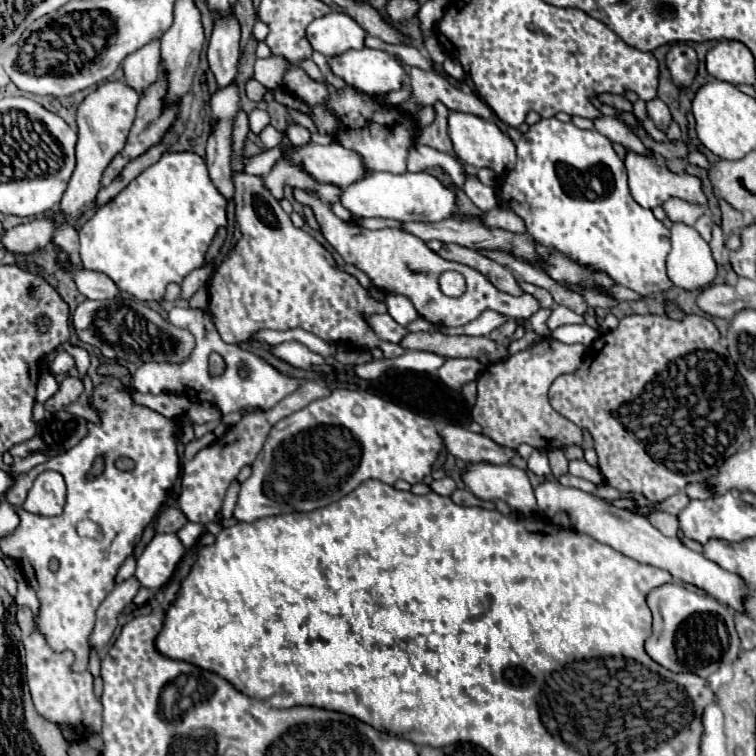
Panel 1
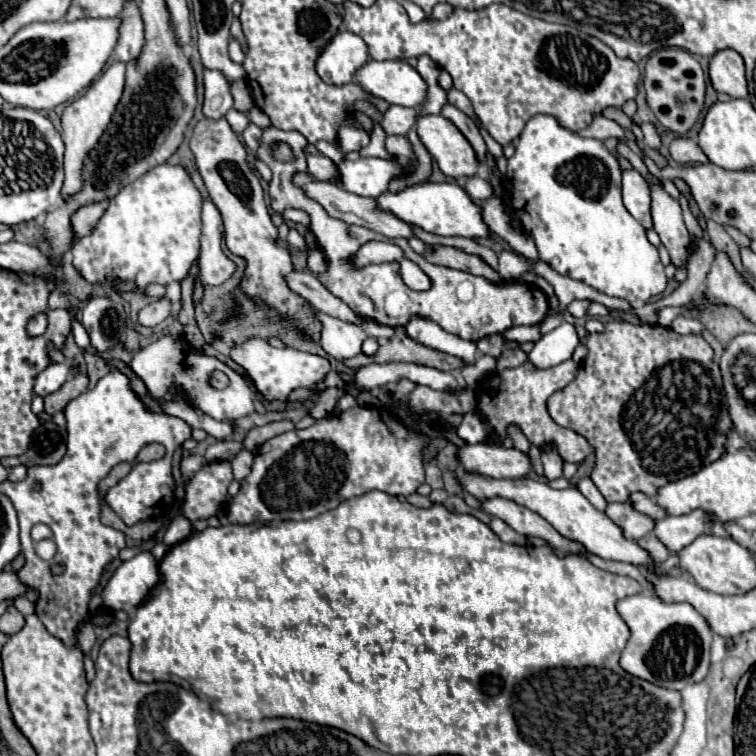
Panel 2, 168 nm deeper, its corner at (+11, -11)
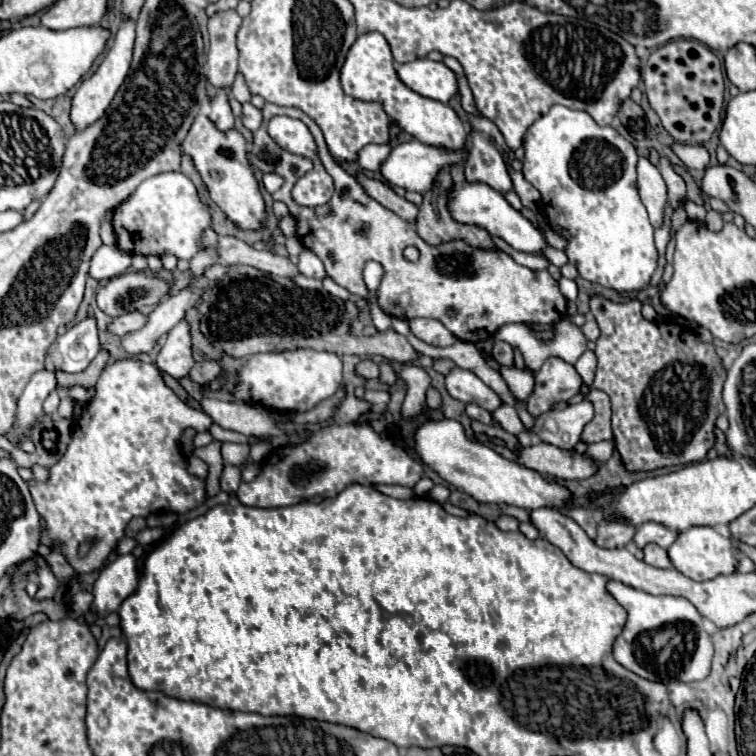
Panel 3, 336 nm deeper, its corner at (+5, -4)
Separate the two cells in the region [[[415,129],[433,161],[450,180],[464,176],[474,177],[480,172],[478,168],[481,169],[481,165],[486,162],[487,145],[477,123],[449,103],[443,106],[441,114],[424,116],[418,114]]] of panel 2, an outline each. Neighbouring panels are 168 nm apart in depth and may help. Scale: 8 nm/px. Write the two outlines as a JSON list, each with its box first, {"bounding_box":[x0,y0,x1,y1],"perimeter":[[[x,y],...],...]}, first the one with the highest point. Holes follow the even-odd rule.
[{"bounding_box":[441,103,486,165],"perimeter":[[[446,103],[441,110],[441,116],[447,118],[462,132],[463,136],[468,140],[471,144],[472,148],[475,150],[476,158],[479,164],[483,165],[486,162],[486,142],[484,142],[484,138],[482,138],[482,134],[480,134],[479,127],[475,120],[466,116],[464,112],[460,112],[458,108],[455,106]]]},{"bounding_box":[415,114,479,180],"perimeter":[[[441,114],[417,115],[415,129],[440,171],[450,180],[479,174],[475,150],[462,132]]]}]

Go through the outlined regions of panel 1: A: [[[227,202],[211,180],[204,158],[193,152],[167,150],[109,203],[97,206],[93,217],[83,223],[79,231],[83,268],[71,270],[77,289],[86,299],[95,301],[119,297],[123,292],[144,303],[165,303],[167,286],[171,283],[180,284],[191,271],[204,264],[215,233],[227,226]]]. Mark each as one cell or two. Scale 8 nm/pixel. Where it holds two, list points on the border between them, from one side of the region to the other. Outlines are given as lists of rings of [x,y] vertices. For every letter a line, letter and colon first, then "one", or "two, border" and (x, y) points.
A: two, border (83, 268), (104, 272), (121, 292)

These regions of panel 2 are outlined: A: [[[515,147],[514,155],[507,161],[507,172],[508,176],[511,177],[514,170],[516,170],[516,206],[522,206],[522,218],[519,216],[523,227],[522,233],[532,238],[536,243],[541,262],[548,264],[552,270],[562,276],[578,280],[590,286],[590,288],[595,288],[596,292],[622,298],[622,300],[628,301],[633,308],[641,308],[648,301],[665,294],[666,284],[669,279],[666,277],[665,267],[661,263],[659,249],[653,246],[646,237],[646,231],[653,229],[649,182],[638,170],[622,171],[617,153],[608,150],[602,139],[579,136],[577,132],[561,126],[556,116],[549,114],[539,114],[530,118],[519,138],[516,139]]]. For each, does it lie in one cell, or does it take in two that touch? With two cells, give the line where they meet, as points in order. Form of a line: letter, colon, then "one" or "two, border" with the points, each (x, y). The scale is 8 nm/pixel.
A: two, border (623, 171), (620, 186), (623, 205), (646, 230)

